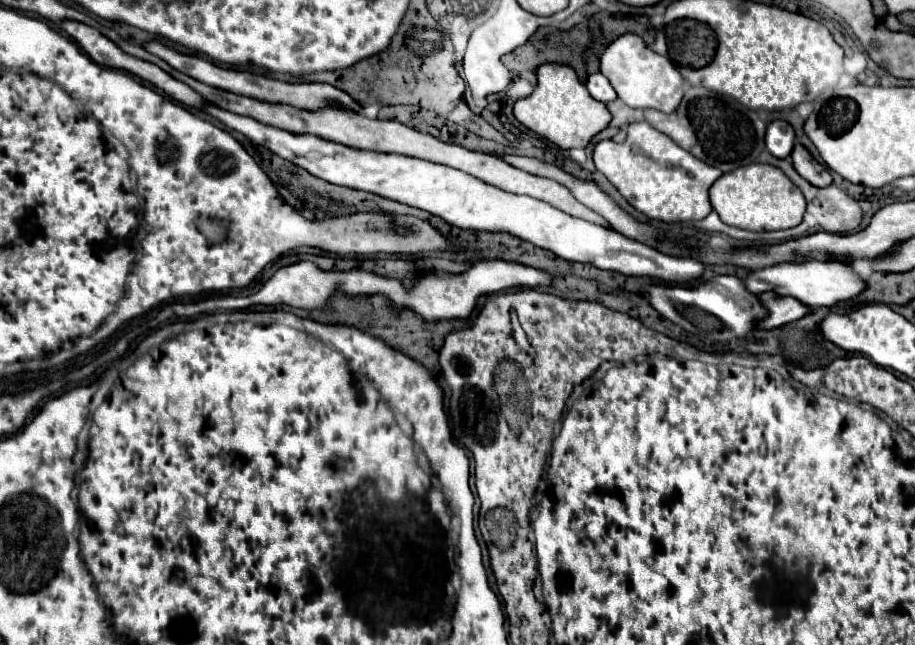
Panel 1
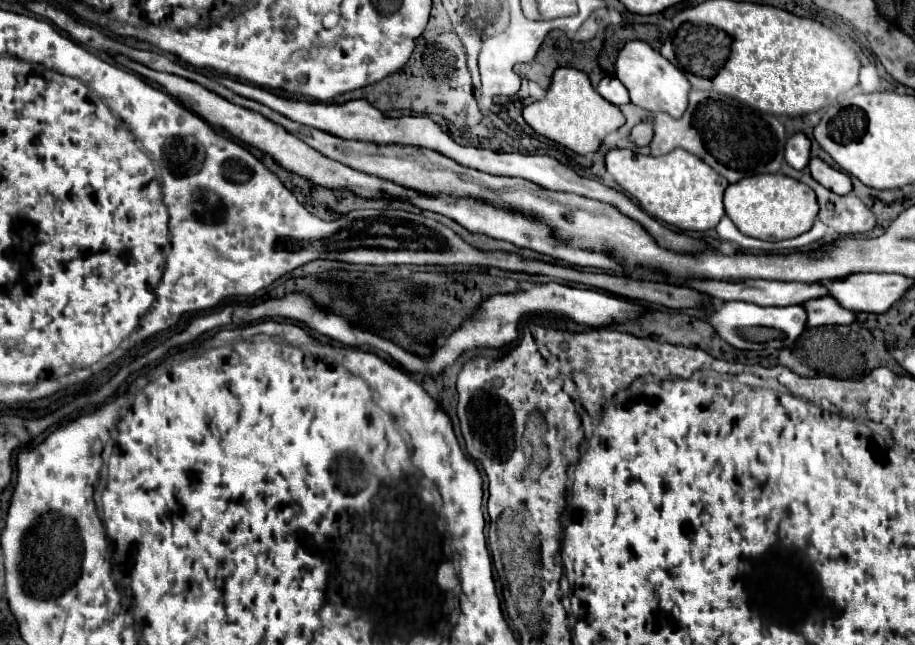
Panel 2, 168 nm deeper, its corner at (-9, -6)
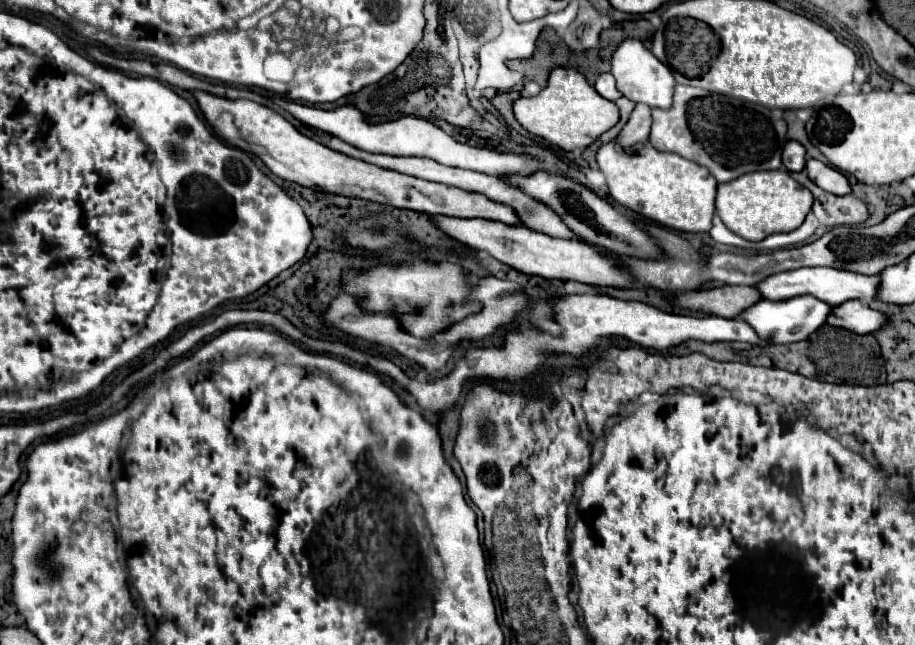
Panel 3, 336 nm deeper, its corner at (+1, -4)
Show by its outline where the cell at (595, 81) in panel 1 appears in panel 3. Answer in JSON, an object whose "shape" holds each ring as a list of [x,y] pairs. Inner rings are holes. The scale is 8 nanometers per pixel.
{"shape":[[[602,73],[596,81],[596,91],[604,97],[604,99],[610,99],[610,101],[616,101],[618,97],[622,97],[622,93],[616,89],[616,79],[612,73]]]}

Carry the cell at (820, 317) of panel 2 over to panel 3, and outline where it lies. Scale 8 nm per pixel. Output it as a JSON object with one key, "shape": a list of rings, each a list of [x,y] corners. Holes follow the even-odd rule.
{"shape":[[[846,301],[840,307],[834,309],[834,315],[830,315],[830,325],[848,329],[856,335],[872,335],[888,325],[888,315],[870,309],[862,301]]]}

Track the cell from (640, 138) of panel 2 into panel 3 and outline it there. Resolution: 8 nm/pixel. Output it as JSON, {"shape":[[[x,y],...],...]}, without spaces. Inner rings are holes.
{"shape":[[[638,103],[616,141],[598,149],[598,167],[606,175],[612,199],[638,215],[662,223],[664,227],[686,233],[708,233],[714,217],[716,179],[698,163],[676,153],[660,153],[652,149],[648,145],[650,123],[650,107]],[[636,143],[644,143],[644,149],[632,149]]]}

